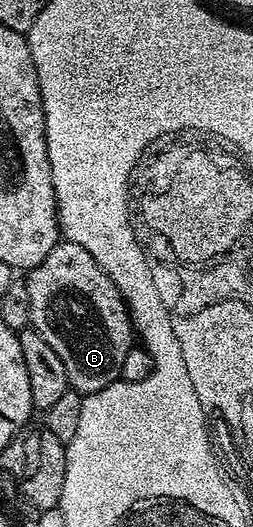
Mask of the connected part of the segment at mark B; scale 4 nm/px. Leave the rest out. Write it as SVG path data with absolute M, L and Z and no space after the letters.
M60 239L58 244L53 246L53 250L49 250L49 254L45 258L45 262L41 262L36 268L30 269L25 276L27 289L29 290L29 310L31 311L30 327L37 330L37 334L41 334L41 338L45 338L45 342L49 342L49 346L53 346L54 352L61 358L61 363L65 365L65 374L67 375L67 383L74 391L80 394L96 392L105 386L109 386L121 377L121 362L125 362L125 354L129 354L129 350L133 347L133 325L131 322L131 313L128 312L126 304L123 303L123 295L119 292L119 287L107 277L105 270L101 270L101 266L97 266L97 262L93 258L93 254L89 254L89 250L85 250L85 246L74 244L72 240Z

